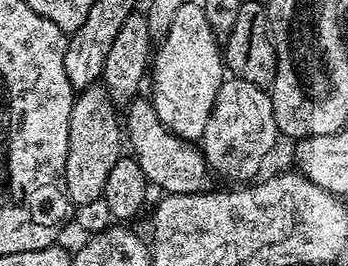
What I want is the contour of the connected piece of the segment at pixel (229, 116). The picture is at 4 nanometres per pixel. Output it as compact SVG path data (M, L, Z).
M238 77L223 80L200 138L200 148L211 166L224 173L243 173L250 177L273 151L277 141L280 141L280 134L272 115L269 92Z

